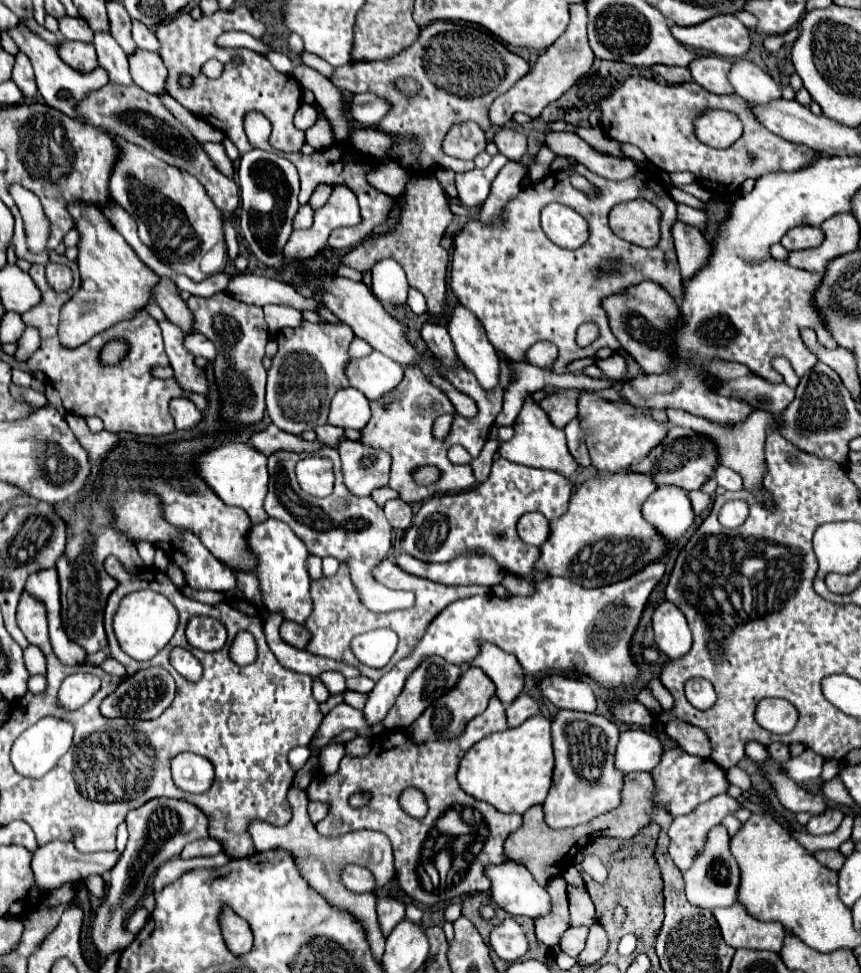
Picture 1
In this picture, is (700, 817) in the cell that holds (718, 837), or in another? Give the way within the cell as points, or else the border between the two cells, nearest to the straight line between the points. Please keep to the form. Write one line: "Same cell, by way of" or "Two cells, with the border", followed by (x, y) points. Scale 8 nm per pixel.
Two cells, with the border (683, 872), (686, 872), (689, 866), (692, 866), (693, 858), (703, 849), (709, 830), (712, 830), (716, 825), (722, 824)

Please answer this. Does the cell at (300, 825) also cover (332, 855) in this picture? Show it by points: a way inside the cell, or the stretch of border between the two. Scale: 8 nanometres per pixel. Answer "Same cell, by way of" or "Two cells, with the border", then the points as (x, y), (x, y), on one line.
Same cell, by way of (298, 840)

